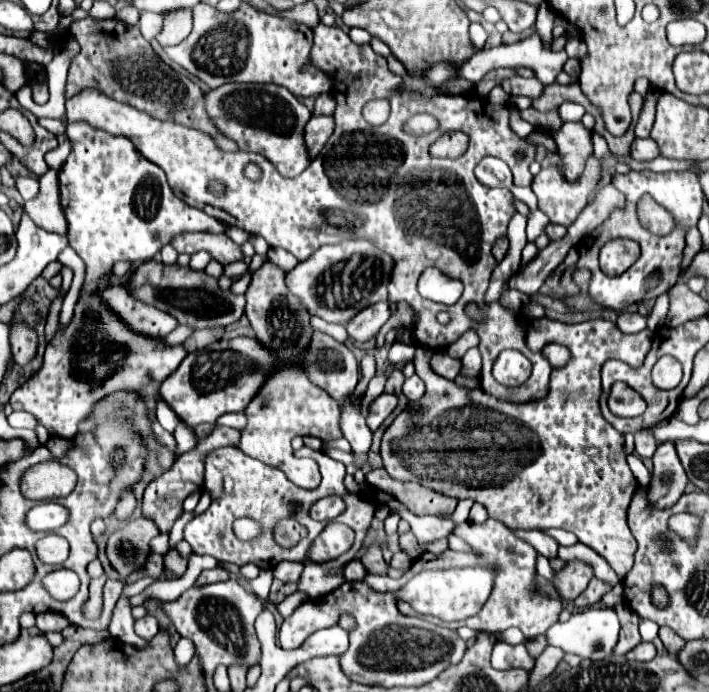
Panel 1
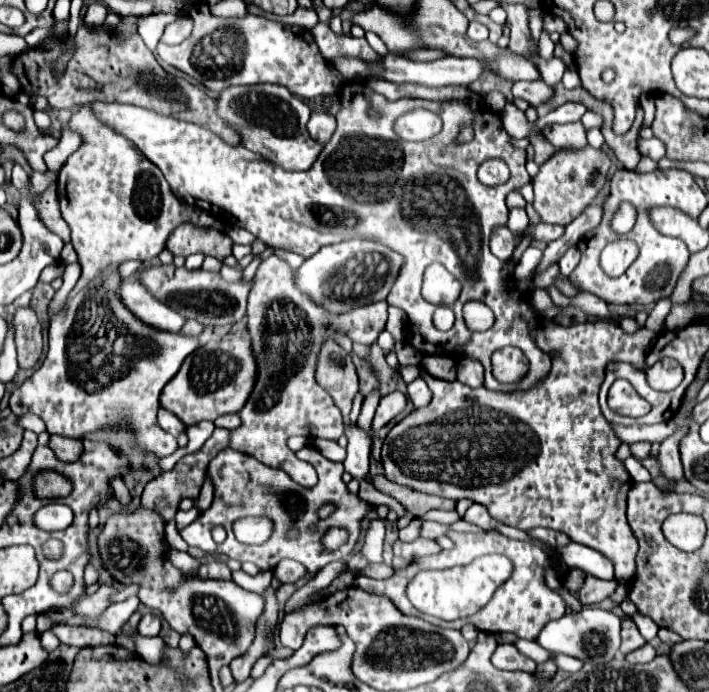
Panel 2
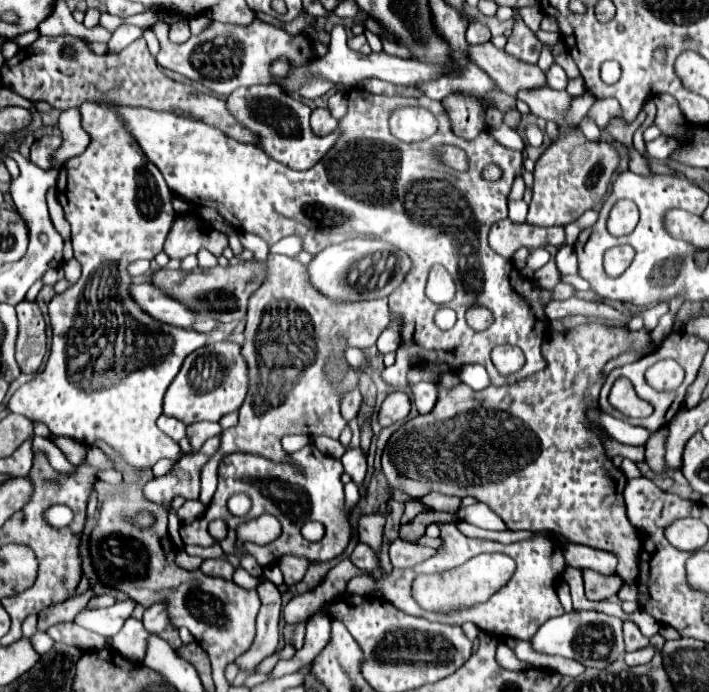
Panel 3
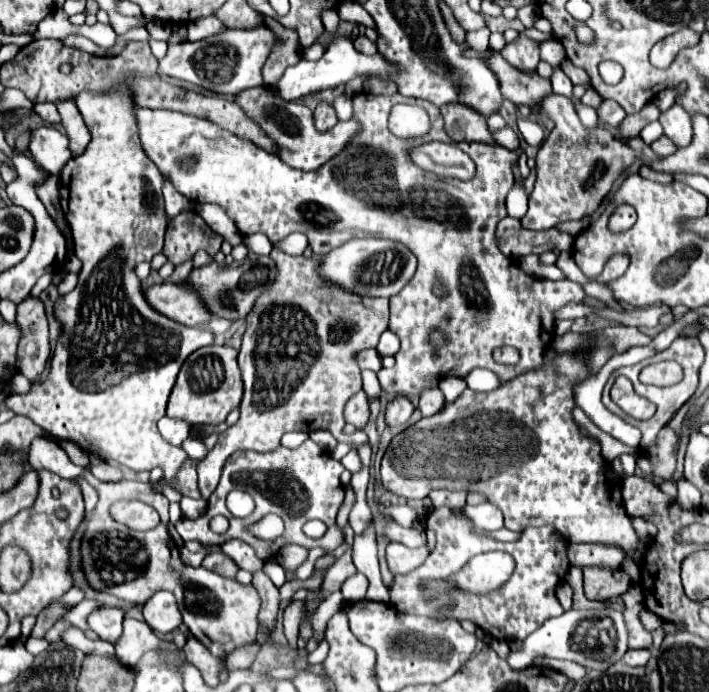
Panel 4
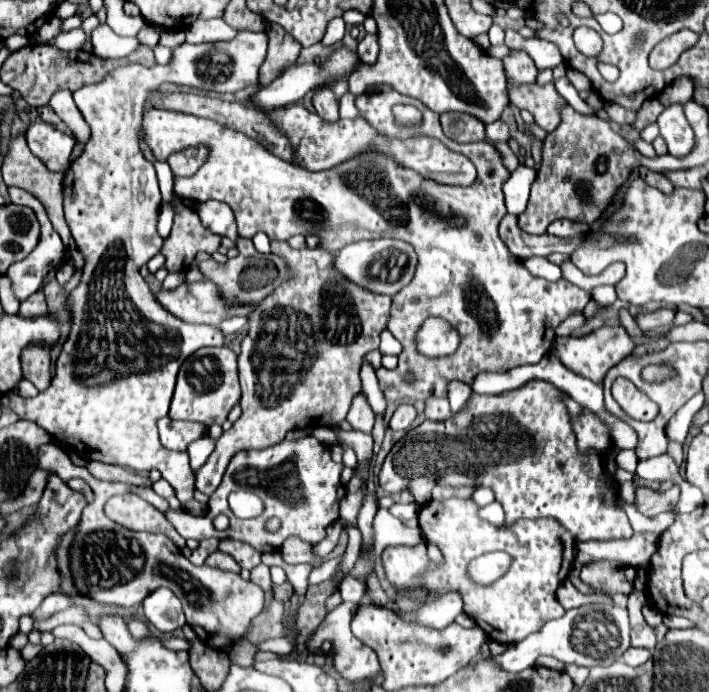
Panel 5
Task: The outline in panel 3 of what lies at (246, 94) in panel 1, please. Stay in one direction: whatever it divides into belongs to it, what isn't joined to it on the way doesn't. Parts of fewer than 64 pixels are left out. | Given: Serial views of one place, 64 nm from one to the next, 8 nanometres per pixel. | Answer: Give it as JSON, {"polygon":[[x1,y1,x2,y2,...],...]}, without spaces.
{"polygon":[[278,84,236,88,226,98,226,104,228,104,228,110,236,116,236,120,244,124,244,128,256,132,258,136,256,146,292,170,312,168,334,146,338,138,338,130,324,138,312,134,310,124,308,124,310,108,296,96,288,96,288,92,284,92,284,88]]}

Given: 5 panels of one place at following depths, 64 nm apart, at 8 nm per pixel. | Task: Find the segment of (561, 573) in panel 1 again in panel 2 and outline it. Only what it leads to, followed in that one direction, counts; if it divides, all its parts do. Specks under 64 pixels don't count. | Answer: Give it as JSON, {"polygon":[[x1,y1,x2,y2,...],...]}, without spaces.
{"polygon":[[570,568,568,574,562,580,562,586,568,592,578,592,582,588,582,584,584,584,584,576,586,576,586,572,582,572,580,568]]}

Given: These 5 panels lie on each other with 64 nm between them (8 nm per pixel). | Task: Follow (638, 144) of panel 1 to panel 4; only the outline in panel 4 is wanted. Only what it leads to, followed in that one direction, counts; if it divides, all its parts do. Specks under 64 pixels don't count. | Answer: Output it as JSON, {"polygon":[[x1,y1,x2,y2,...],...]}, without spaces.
{"polygon":[[660,136,656,142,650,144,652,152,654,152,658,158,670,156,670,154,674,152,674,146,676,146,676,144,672,144,672,140,668,140,668,136]]}

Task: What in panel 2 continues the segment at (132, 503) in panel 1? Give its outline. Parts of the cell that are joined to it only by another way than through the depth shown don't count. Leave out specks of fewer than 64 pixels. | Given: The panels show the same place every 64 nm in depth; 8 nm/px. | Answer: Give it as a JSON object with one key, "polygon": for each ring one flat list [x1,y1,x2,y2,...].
{"polygon":[[114,480,114,494,116,494,116,500,122,504,122,506,128,506,132,502,132,496,128,492,128,488,124,486,122,480]]}

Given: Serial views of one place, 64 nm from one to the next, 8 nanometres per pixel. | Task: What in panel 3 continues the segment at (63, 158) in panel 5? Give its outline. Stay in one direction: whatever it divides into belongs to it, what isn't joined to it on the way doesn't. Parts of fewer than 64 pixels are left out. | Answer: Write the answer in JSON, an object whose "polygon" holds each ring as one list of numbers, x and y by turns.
{"polygon":[[50,134,42,136,42,139,36,140,30,147,30,160,36,166,48,170,50,168,50,156,60,146,60,142,62,142,60,136,50,136]]}

